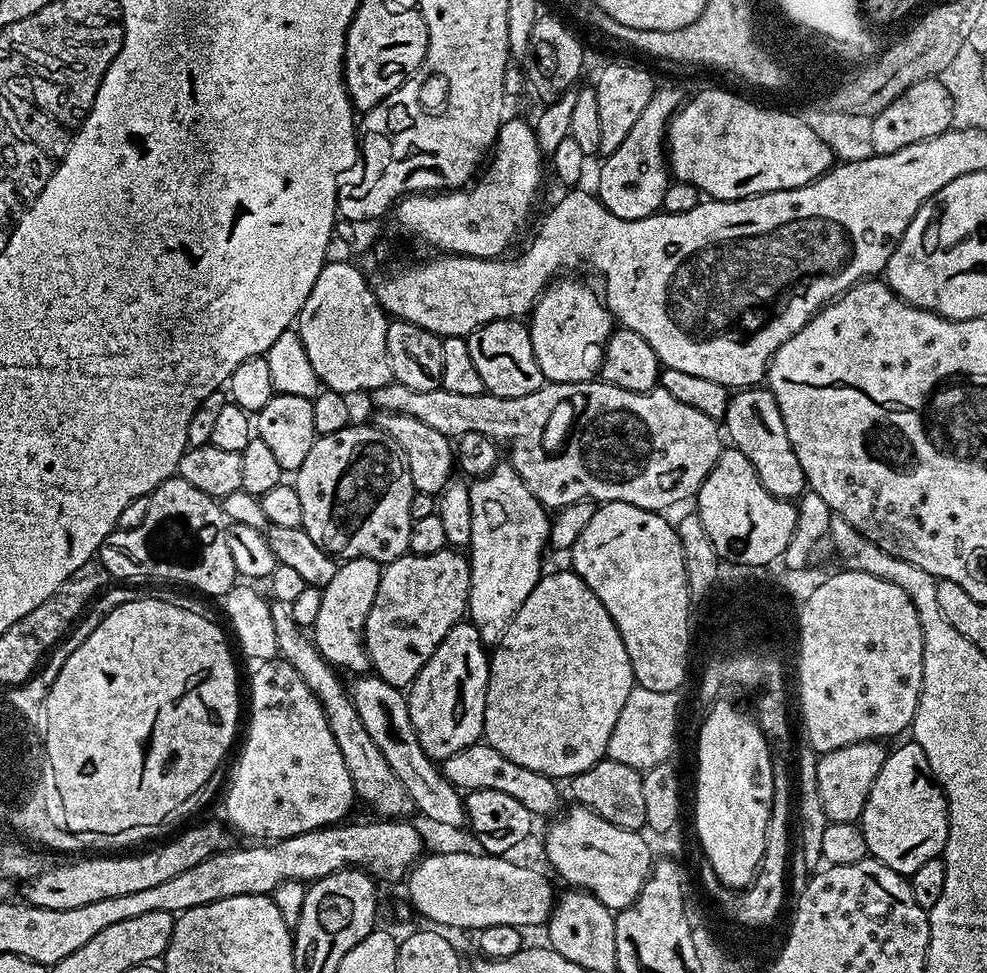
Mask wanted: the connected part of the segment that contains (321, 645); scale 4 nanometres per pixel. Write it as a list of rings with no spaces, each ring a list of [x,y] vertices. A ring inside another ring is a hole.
[[[365,556],[357,560],[345,560],[337,567],[334,578],[330,578],[330,582],[322,590],[322,606],[310,632],[314,637],[316,648],[336,670],[345,668],[346,671],[352,672],[350,674],[364,674],[369,671],[368,654],[364,646],[364,623],[374,603],[375,594],[378,593],[381,571],[382,565],[378,561]]]

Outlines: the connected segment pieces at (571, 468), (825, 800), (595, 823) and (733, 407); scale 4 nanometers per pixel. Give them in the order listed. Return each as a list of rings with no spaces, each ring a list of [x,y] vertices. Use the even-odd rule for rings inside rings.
[[[593,378],[581,384],[545,382],[534,394],[502,398],[491,394],[453,394],[441,387],[410,390],[410,386],[393,382],[373,388],[370,399],[374,407],[381,408],[381,413],[418,418],[418,422],[426,422],[426,426],[449,438],[477,431],[497,445],[508,444],[507,459],[512,469],[526,482],[530,494],[549,510],[559,510],[579,500],[613,500],[663,513],[668,510],[664,508],[682,503],[687,496],[695,497],[722,451],[722,432],[717,421],[702,414],[702,410],[694,410],[694,406],[686,406],[686,402],[678,402],[674,394],[659,386],[651,392],[631,392]],[[548,432],[556,448],[548,449]]]
[[[867,740],[839,748],[833,752],[825,752],[817,762],[817,782],[822,807],[831,822],[857,823],[866,806],[866,798],[870,794],[870,786],[874,786],[874,778],[878,778],[878,770],[882,770],[882,762],[886,762],[889,749],[881,741]]]
[[[572,806],[565,816],[559,816],[551,821],[553,824],[544,832],[544,856],[552,863],[553,870],[568,883],[565,885],[592,893],[594,898],[598,898],[598,902],[602,902],[602,906],[613,910],[629,908],[648,881],[648,874],[654,863],[654,855],[652,856],[647,842],[643,840],[643,835],[614,826],[589,808]]]
[[[753,386],[737,391],[728,401],[722,424],[726,429],[727,439],[728,436],[732,439],[729,440],[731,447],[742,450],[742,454],[750,458],[762,486],[766,486],[770,494],[783,500],[795,501],[796,496],[806,492],[804,471],[802,466],[798,466],[798,454],[794,454],[790,446],[790,438],[786,434],[778,402],[767,387]]]

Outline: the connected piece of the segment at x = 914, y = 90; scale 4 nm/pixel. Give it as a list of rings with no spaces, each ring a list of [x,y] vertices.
[[[939,78],[918,81],[872,118],[870,126],[872,151],[877,156],[894,154],[894,150],[902,150],[902,146],[910,146],[914,142],[934,138],[951,127],[953,127],[952,98],[944,81]]]

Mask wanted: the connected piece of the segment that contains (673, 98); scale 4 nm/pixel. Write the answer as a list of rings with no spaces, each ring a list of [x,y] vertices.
[[[657,87],[656,92],[646,102],[638,122],[630,129],[630,134],[614,150],[614,154],[603,157],[600,177],[596,180],[595,195],[610,214],[623,220],[637,220],[655,216],[664,203],[664,192],[670,183],[670,165],[666,155],[666,137],[670,125],[682,107],[680,92],[676,88]]]

